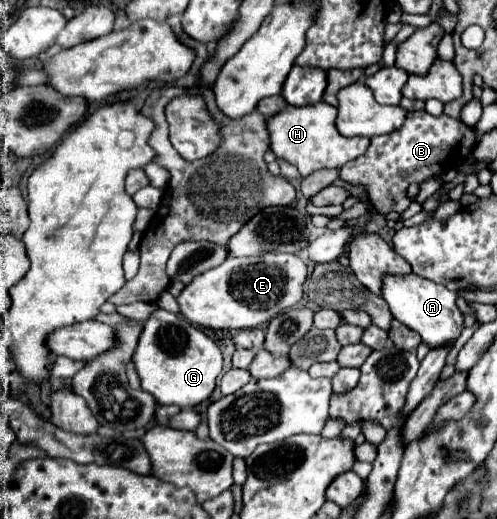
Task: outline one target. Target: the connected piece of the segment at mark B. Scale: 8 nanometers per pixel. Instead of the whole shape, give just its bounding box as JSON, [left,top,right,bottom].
[340,109,476,213]

